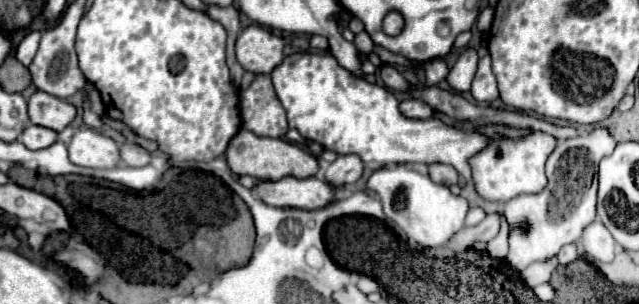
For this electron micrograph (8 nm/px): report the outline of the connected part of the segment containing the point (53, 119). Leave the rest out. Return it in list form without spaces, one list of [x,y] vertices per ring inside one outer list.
[[[35,91],[29,97],[29,119],[31,119],[31,123],[53,129],[55,133],[61,133],[67,125],[71,125],[75,115],[77,115],[77,111],[71,103],[67,103],[59,97],[53,97],[49,93]]]

